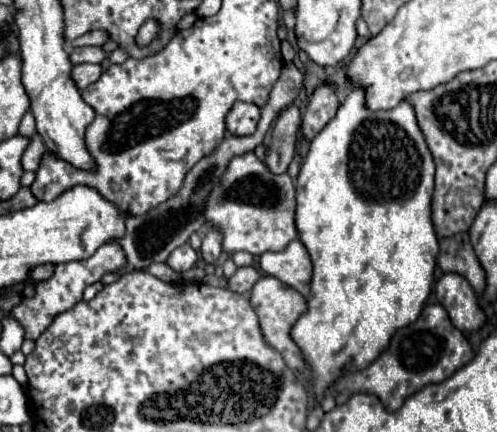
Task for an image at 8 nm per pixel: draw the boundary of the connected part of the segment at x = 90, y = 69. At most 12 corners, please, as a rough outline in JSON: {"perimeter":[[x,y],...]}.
{"perimeter":[[95,63],[75,65],[73,79],[77,89],[101,77],[103,67]]}

